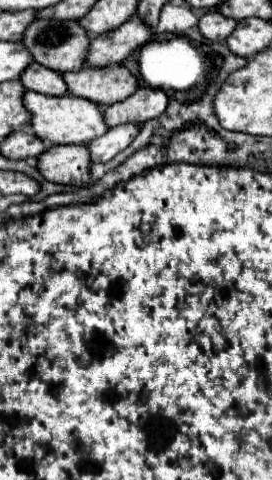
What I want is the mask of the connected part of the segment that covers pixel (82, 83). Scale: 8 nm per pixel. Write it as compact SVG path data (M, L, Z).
M122 63L108 67L82 67L76 73L64 73L64 81L68 85L68 95L84 97L102 105L118 103L138 89L138 79Z

